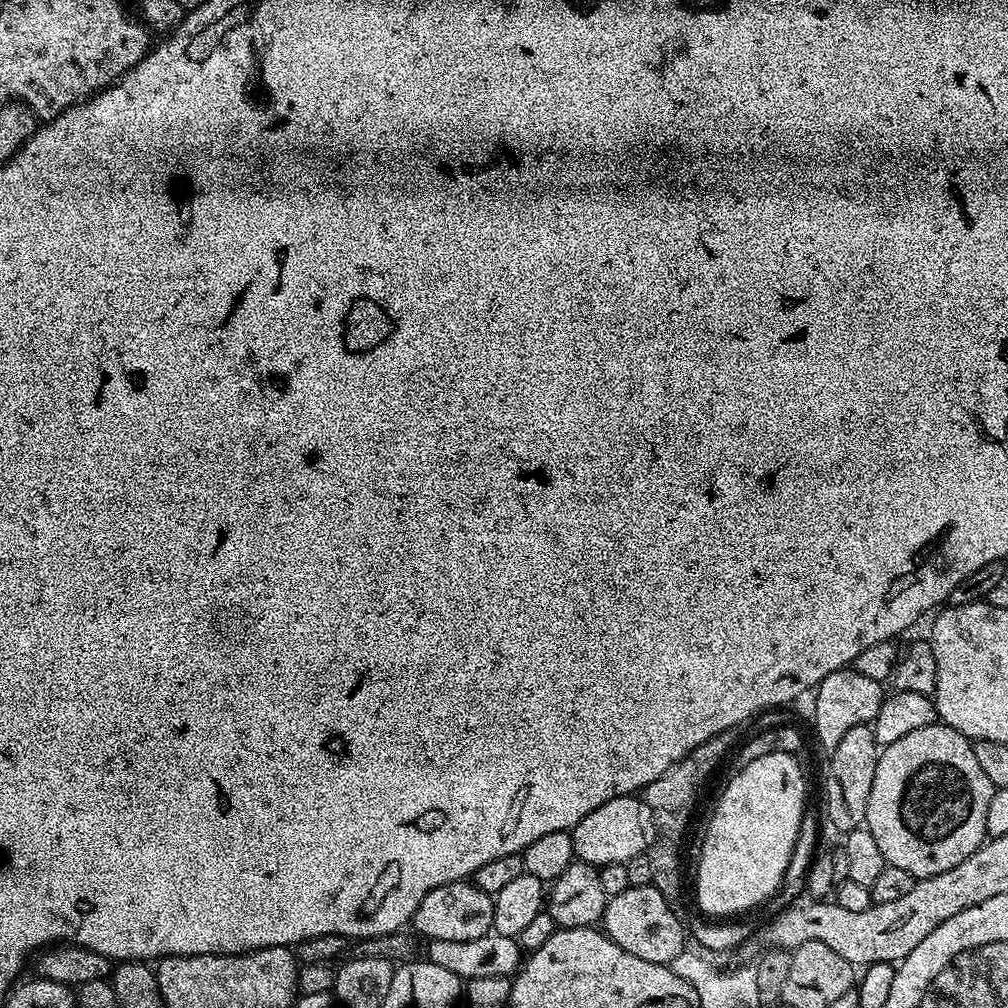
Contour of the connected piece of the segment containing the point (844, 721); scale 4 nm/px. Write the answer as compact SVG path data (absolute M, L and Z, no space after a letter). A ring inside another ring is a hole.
M852 666L826 674L826 678L822 678L822 682L814 689L816 705L812 708L812 724L816 727L817 742L825 750L831 750L838 746L838 742L842 742L847 731L854 730L854 726L871 725L878 710L884 705L884 687L881 681L866 678L866 674L857 672Z

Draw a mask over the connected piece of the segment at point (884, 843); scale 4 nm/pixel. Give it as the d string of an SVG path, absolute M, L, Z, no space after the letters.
M937 722L922 726L922 730L913 730L911 734L898 738L898 742L890 742L879 749L864 824L878 841L885 864L899 866L917 880L925 880L934 874L954 870L958 862L966 862L966 858L985 843L988 836L986 806L990 806L994 785L990 778L986 778L982 766L978 766L972 746L973 741L967 736Z

